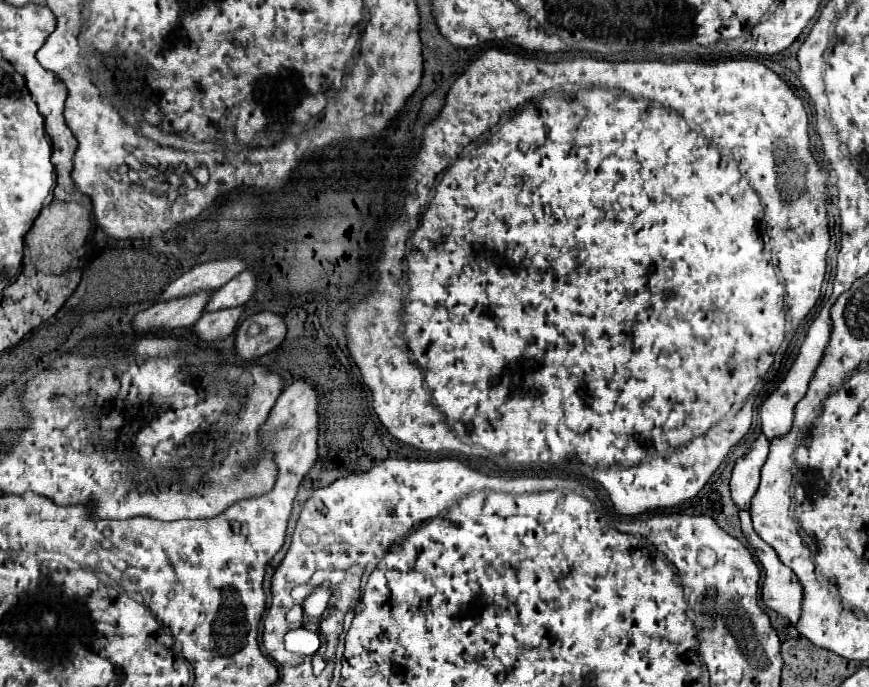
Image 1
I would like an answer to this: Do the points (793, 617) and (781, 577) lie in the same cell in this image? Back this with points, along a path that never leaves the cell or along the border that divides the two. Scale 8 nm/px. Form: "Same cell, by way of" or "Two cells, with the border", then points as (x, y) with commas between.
Same cell, by way of (784, 597)

